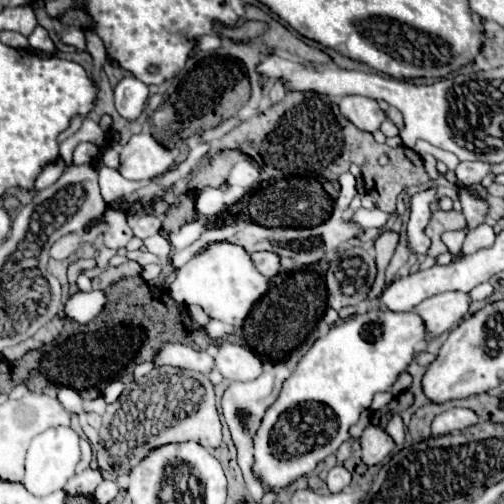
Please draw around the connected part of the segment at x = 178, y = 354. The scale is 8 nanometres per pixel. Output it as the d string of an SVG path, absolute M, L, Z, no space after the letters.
M163 344L153 354L153 366L175 366L175 368L187 368L197 370L201 374L209 374L213 370L213 358L207 352L193 350L183 344Z

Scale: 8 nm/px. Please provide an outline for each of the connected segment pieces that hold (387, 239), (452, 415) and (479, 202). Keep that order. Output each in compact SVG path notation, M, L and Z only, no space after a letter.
M389 230L389 232L383 232L383 234L375 240L375 252L377 252L377 258L375 258L375 262L377 262L377 280L375 280L373 288L371 288L371 294L369 294L371 298L379 296L379 294L383 292L383 288L385 288L385 268L387 268L391 256L393 256L393 252L395 252L397 240L399 240L399 234L397 234L397 232L391 232L391 230Z
M451 408L451 410L435 416L435 420L431 424L431 432L433 432L433 436L441 436L441 434L455 432L455 430L465 430L465 428L469 428L469 424L477 424L477 414L473 410Z
M455 184L457 188L457 196L463 208L463 216L467 220L467 228L475 230L479 224L483 224L483 210L485 210L485 202L479 196L473 196L467 188L463 188L461 184Z

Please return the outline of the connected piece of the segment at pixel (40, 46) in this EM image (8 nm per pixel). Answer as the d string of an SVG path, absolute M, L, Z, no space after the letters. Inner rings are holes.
M37 26L37 28L31 32L31 36L29 36L29 46L31 46L33 50L45 52L45 54L57 54L57 52L59 52L57 46L53 44L53 40L49 38L49 34L47 34L47 30L45 30L43 26Z

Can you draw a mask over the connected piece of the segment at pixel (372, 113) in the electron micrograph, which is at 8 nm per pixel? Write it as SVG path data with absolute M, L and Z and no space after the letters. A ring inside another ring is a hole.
M345 96L339 102L341 114L351 120L359 130L375 132L385 120L385 112L379 108L377 100L365 96Z

